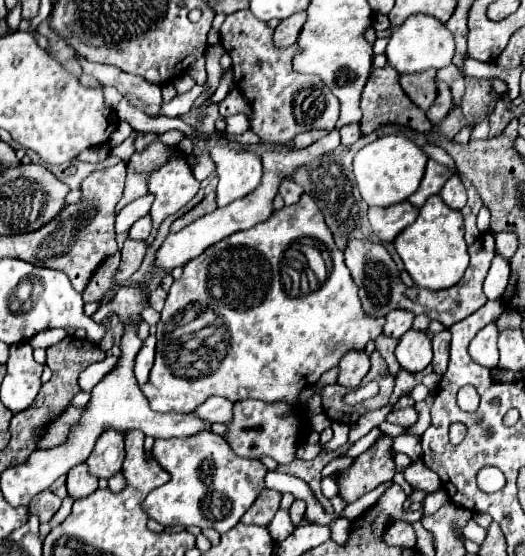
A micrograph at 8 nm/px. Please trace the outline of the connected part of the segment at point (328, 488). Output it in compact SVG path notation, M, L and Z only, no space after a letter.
M329 475L322 479L321 489L324 495L329 499L338 495L339 488L334 475Z

